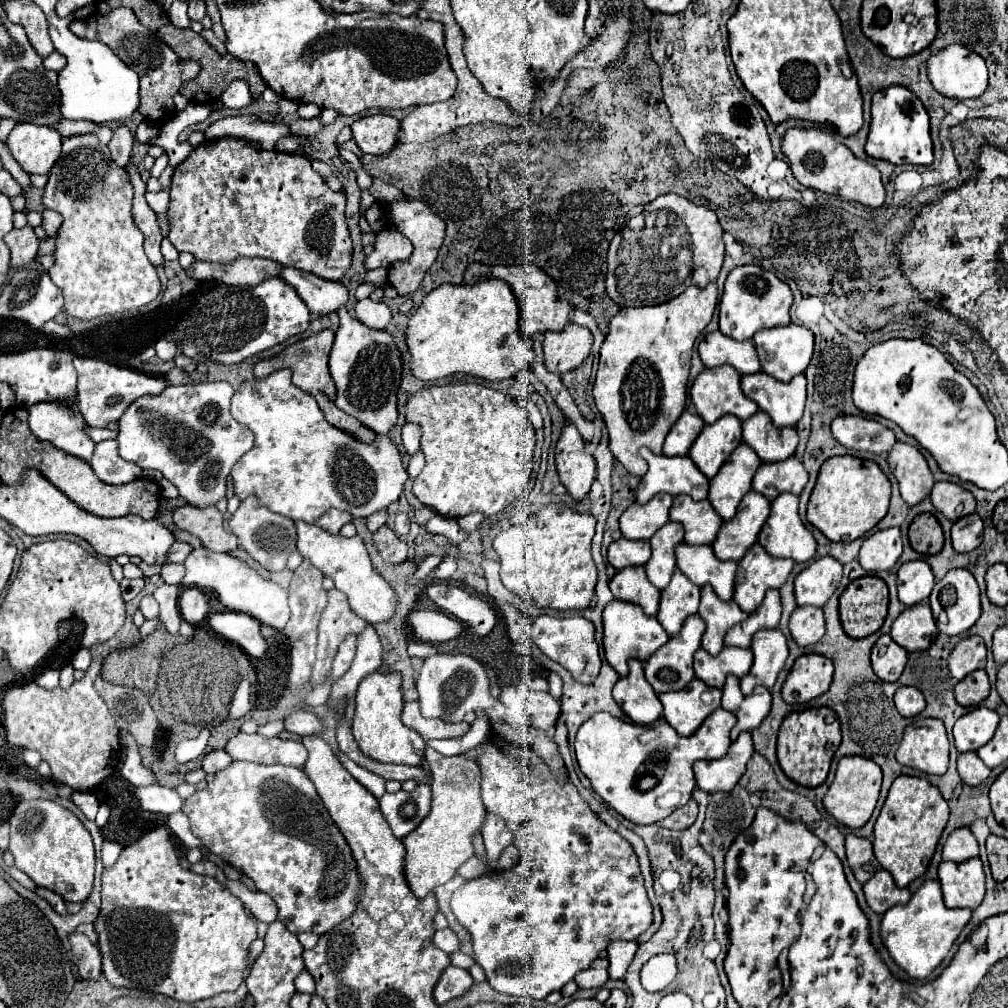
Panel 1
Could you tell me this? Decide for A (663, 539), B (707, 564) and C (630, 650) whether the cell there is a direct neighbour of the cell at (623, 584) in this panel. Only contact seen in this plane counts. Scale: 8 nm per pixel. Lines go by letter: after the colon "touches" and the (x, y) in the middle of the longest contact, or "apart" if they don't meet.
A: touches (650, 581)
B: apart
C: touches (636, 605)

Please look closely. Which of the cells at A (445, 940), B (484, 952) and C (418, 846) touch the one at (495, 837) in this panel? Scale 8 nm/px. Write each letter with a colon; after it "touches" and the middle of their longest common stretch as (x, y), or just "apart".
A: apart
B: touches (504, 823)
C: touches (483, 823)

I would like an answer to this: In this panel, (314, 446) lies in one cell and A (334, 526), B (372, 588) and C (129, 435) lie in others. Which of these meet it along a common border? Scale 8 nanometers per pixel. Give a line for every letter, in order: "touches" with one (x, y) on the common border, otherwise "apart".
A: touches (333, 509)
B: touches (305, 521)
C: touches (241, 426)

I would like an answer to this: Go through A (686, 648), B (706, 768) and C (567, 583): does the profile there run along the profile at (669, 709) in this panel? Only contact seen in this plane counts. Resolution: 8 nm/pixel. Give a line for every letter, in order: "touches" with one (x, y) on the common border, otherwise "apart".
A: touches (679, 689)
B: apart
C: apart

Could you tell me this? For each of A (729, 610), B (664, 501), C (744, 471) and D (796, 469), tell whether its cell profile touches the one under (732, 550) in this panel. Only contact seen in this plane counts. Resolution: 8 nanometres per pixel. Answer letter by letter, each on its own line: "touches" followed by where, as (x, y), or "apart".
A: apart
B: apart
C: touches (737, 507)
D: touches (761, 495)

